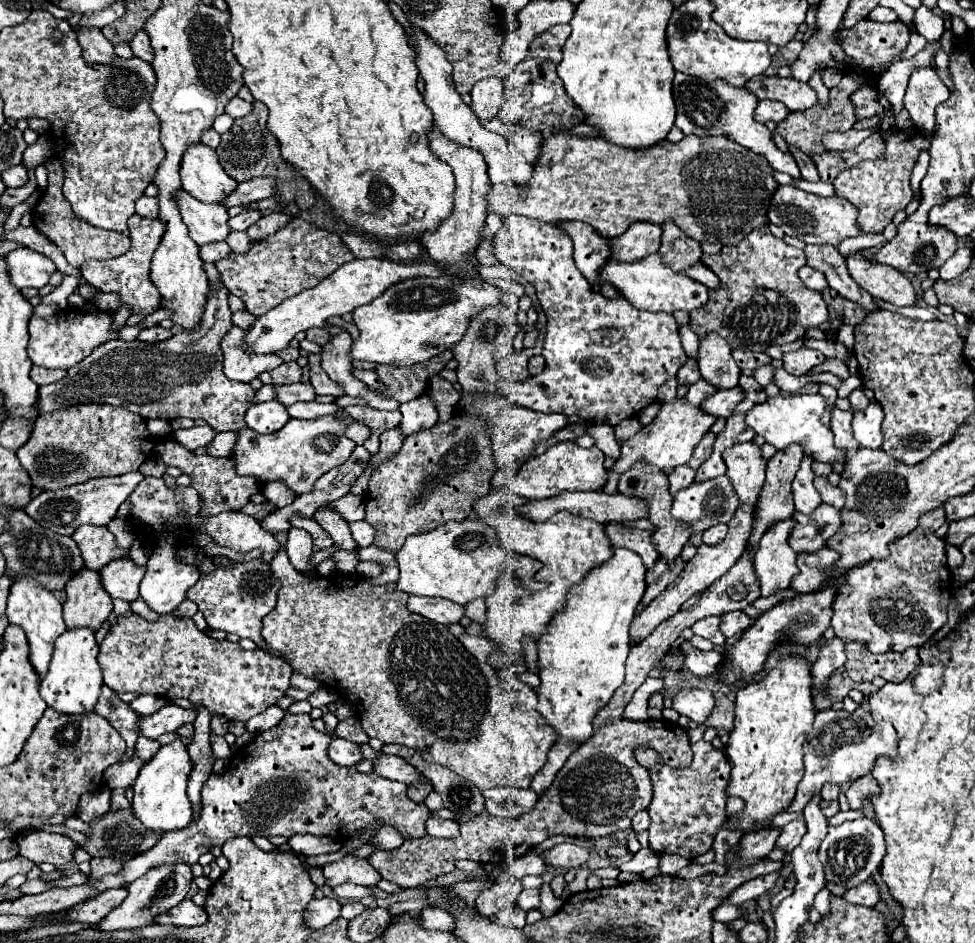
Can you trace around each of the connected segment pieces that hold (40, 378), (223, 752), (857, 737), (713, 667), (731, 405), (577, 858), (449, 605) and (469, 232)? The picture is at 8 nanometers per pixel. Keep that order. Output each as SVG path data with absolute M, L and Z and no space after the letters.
M33 366L31 368L31 380L39 386L53 384L55 380L61 380L67 372L65 370L53 370L53 368L43 368L43 366Z
M211 734L211 746L213 746L213 752L217 758L229 758L233 754L231 746L225 742L223 736L219 734Z
M857 706L857 710L825 710L819 712L813 724L813 730L809 732L805 744L805 776L799 782L797 794L793 802L789 804L787 812L801 812L805 806L805 800L809 800L809 792L821 790L823 784L835 782L835 784L847 784L857 778L863 778L869 774L877 762L879 756L895 758L897 756L897 736L895 728L889 722L877 722L873 720L873 714L869 708Z
M683 642L681 650L685 652L685 668L689 668L699 678L709 678L717 672L717 666L721 664L723 654L719 650L701 652L691 646L691 642Z
M735 386L735 388L729 388L729 390L717 390L713 396L709 396L701 408L717 418L727 418L729 414L733 414L735 406L745 398L745 392Z
M573 842L553 846L551 850L545 852L545 862L555 866L555 868L563 868L563 870L579 868L587 860L589 860L589 850L579 846L579 844L573 844Z
M411 596L409 602L407 602L407 608L411 612L417 612L433 622L439 622L439 624L445 624L445 626L451 626L451 624L457 624L463 614L465 614L465 608L459 606L459 604L453 604L451 600L445 600L445 598L421 598L421 596Z
M435 128L429 134L431 136L431 152L445 164L449 164L453 168L455 174L455 206L453 212L439 222L439 226L433 232L425 232L421 236L423 246L429 250L429 256L443 266L443 270L449 276L461 276L461 278L477 278L477 262L469 262L467 254L475 252L479 246L479 234L485 226L485 218L487 218L487 204L485 204L485 194L491 188L491 180L487 176L487 164L485 158L481 156L481 152L473 150L473 148L461 148L459 144L453 144L451 140L445 140L445 136L441 136Z

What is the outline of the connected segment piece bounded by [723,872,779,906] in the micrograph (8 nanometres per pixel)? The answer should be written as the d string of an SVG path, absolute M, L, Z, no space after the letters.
M773 872L773 874L769 874L769 876L755 878L755 880L751 880L751 882L743 884L741 888L735 888L733 894L729 894L723 902L725 902L725 904L733 904L733 906L741 906L743 902L755 900L755 898L759 898L761 894L765 894L767 890L771 890L771 888L775 886L777 878L779 878L779 872Z

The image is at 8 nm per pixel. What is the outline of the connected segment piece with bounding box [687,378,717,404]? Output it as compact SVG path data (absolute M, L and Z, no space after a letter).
M703 378L697 380L695 384L689 386L689 394L687 394L687 400L691 404L701 404L709 394L713 394L717 388L713 388L713 384L707 384Z

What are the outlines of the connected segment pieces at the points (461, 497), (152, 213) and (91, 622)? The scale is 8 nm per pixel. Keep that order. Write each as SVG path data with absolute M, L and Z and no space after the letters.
M461 412L461 416L453 416L447 422L435 424L433 428L415 432L403 440L401 450L391 460L379 464L369 478L369 496L365 502L367 522L377 528L375 546L387 550L399 550L407 536L423 534L439 528L445 522L461 522L471 516L471 504L475 498L485 496L491 490L491 478L495 474L495 458L489 440L489 426L483 418L477 418L469 412Z
M141 196L141 198L135 202L135 210L137 210L139 216L145 216L145 218L157 218L157 214L159 214L157 196L153 196L153 198Z
M81 568L65 586L67 600L63 604L63 618L67 628L89 626L99 630L113 610L111 596L101 586L101 576L95 570Z

